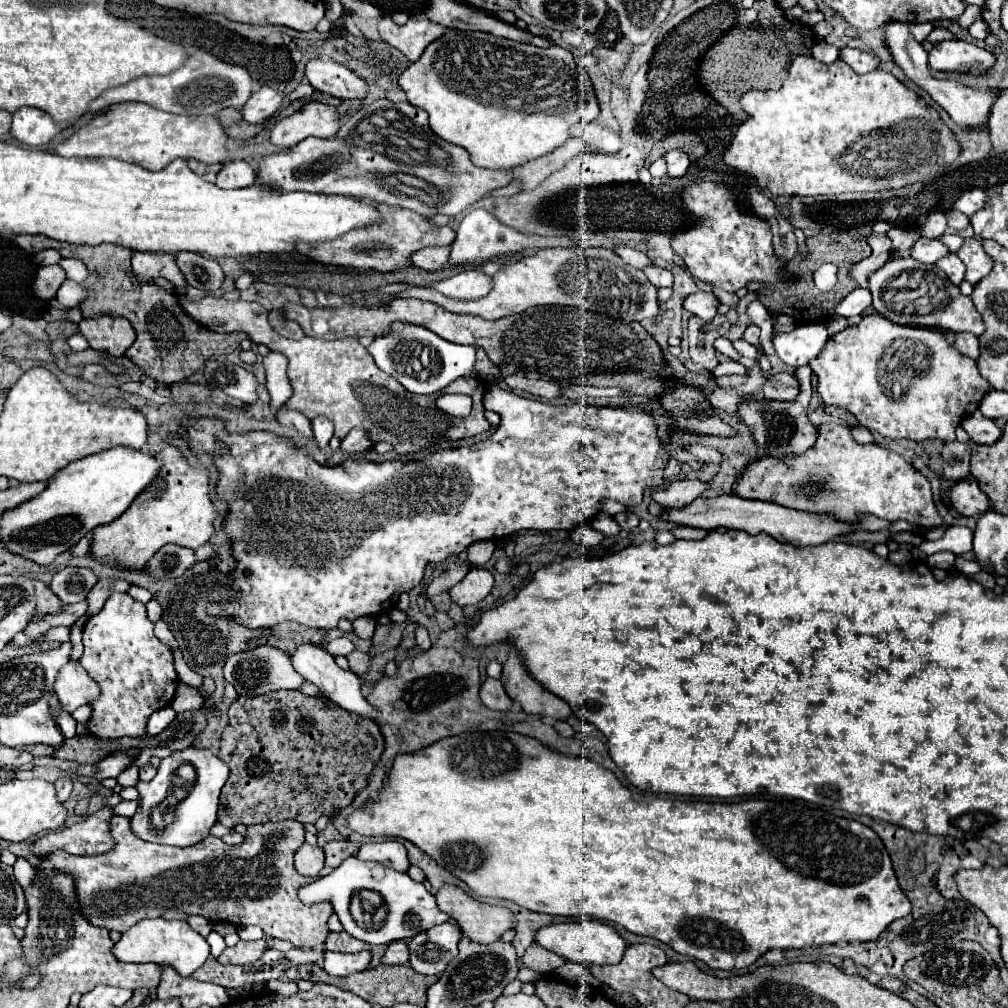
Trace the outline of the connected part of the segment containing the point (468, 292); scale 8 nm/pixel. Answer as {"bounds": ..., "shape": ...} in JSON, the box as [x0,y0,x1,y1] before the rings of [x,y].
{"bounds":[433,270,491,300],"shape":[[[467,270],[437,282],[433,288],[453,300],[479,300],[489,294],[491,278],[481,270]]]}

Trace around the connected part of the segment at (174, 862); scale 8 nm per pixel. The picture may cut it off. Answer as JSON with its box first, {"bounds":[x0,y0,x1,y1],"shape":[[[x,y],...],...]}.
{"bounds":[39,816,333,948],"shape":[[[115,816],[111,820],[111,834],[117,846],[109,854],[73,856],[73,854],[63,854],[63,850],[55,850],[55,854],[49,854],[47,860],[39,864],[39,868],[45,872],[47,870],[71,872],[77,878],[75,888],[77,888],[83,916],[95,926],[125,932],[127,928],[131,928],[143,918],[157,918],[169,908],[179,908],[187,914],[199,914],[207,918],[209,922],[229,922],[237,926],[257,924],[267,936],[287,940],[295,948],[313,948],[317,944],[323,944],[329,934],[327,920],[333,914],[331,904],[321,902],[321,904],[307,906],[299,902],[297,898],[297,890],[311,882],[311,878],[297,874],[293,866],[293,854],[305,842],[305,828],[297,820],[255,824],[247,830],[245,840],[237,846],[229,846],[221,838],[215,838],[215,836],[207,836],[205,840],[201,840],[199,844],[191,848],[175,848],[175,846],[165,846],[165,844],[143,842],[139,836],[133,834],[131,820],[125,816]]]}

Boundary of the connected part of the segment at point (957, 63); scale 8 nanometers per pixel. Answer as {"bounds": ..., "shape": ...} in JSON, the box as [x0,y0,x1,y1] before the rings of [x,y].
{"bounds":[929,40,997,76],"shape":[[[945,40],[929,52],[929,66],[939,72],[967,72],[983,76],[995,66],[995,62],[997,58],[993,52],[965,40]]]}

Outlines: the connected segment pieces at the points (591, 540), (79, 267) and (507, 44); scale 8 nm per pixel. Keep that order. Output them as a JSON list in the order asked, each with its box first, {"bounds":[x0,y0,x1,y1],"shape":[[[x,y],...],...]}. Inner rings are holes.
[{"bounds":[571,524,605,546],"shape":[[[583,524],[583,526],[579,526],[579,528],[575,528],[575,530],[571,532],[571,538],[573,538],[575,542],[583,544],[583,546],[597,546],[597,544],[603,542],[605,536],[603,536],[601,532],[597,532],[597,530],[593,530],[589,524]]]},{"bounds":[59,260,87,282],"shape":[[[61,260],[59,262],[61,268],[67,272],[67,278],[69,280],[75,280],[75,282],[83,282],[87,278],[87,266],[83,266],[83,262],[79,260]]]},{"bounds":[399,30,599,170],"shape":[[[447,30],[447,34],[443,34],[437,42],[431,42],[423,56],[399,76],[399,86],[413,106],[423,108],[429,114],[431,130],[439,138],[463,146],[471,154],[471,162],[475,162],[475,166],[511,170],[563,146],[571,138],[573,124],[581,120],[593,122],[599,118],[593,84],[585,70],[579,68],[581,66],[575,62],[573,54],[557,44],[537,48],[533,44],[507,40],[487,32]],[[547,98],[557,102],[553,102],[549,110],[537,114],[535,102]]]}]

